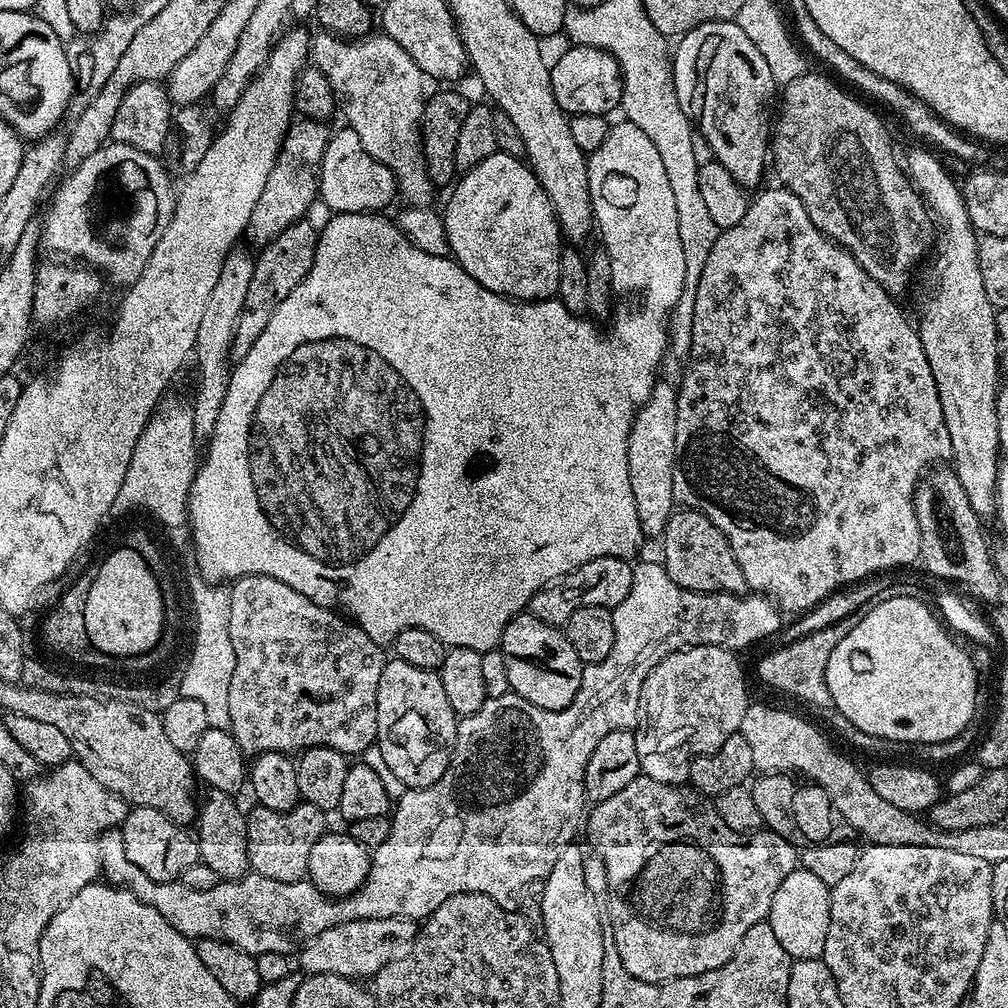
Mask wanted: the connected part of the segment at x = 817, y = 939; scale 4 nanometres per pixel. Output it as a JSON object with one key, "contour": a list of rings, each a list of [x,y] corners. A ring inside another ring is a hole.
{"contour":[[[797,866],[793,872],[786,874],[782,886],[778,886],[778,891],[774,893],[767,922],[778,937],[778,942],[782,942],[782,950],[786,950],[793,961],[821,959],[830,926],[829,884],[810,874],[810,870]]]}

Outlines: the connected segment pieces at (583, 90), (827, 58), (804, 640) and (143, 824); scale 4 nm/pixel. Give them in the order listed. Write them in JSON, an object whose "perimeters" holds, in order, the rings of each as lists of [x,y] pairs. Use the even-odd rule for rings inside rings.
{"perimeters":[[[[586,44],[568,46],[568,49],[551,65],[552,89],[558,106],[569,114],[584,113],[607,117],[616,112],[622,98],[620,67],[615,58],[600,48]]],[[[810,14],[800,16],[800,21],[794,24],[794,28],[798,36],[800,32],[801,37],[799,36],[799,39],[802,41],[803,47],[807,49],[809,53],[812,51],[822,63],[829,64],[829,66],[833,68],[831,71],[835,73],[841,81],[849,80],[849,82],[853,84],[853,86],[851,85],[853,89],[861,88],[861,90],[865,92],[865,94],[863,93],[865,97],[873,96],[873,98],[877,100],[877,102],[875,101],[877,105],[885,104],[886,107],[893,108],[893,110],[904,119],[905,126],[908,127],[914,135],[925,136],[925,138],[929,140],[927,143],[931,145],[933,149],[941,148],[941,150],[936,150],[939,150],[941,153],[949,152],[954,159],[961,160],[964,164],[976,164],[972,166],[983,165],[980,164],[984,160],[985,145],[983,143],[969,138],[959,130],[954,130],[951,124],[944,123],[935,112],[928,109],[926,102],[922,102],[910,90],[906,90],[902,85],[895,84],[886,78],[882,78],[878,74],[874,74],[874,70],[866,70],[866,66],[854,62],[854,58],[850,58],[850,54],[846,54],[846,50],[841,50],[832,39],[826,38],[826,34],[822,34],[822,30],[818,30],[818,26],[814,22],[814,18],[810,18]]],[[[863,611],[852,612],[849,616],[810,633],[809,636],[800,636],[797,640],[766,653],[756,668],[761,682],[769,684],[776,692],[793,696],[796,700],[830,701],[830,690],[826,686],[826,662],[830,662],[830,654],[834,654],[838,642],[842,642],[842,638],[846,638],[846,634],[850,634],[850,630],[854,630],[854,626],[858,626],[863,617]]],[[[133,807],[119,825],[126,858],[142,869],[154,882],[179,880],[189,866],[200,863],[200,844],[185,825],[175,824],[169,816],[153,808]]]]}

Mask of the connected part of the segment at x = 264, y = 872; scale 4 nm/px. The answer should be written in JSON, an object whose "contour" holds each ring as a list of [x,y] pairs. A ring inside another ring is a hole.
{"contour":[[[303,802],[294,806],[294,810],[279,812],[278,810],[266,810],[265,808],[253,807],[253,812],[247,813],[248,829],[248,867],[255,875],[262,878],[274,878],[274,882],[298,882],[308,875],[310,866],[310,850],[314,850],[314,842],[318,842],[326,835],[324,820],[326,814],[318,806]]]}

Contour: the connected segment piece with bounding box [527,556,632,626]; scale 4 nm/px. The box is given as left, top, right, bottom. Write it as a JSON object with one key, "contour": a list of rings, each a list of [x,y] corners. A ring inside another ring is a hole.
{"contour":[[[603,556],[594,558],[574,571],[560,576],[547,584],[544,588],[538,589],[530,598],[527,611],[531,612],[534,618],[538,618],[547,624],[563,626],[568,623],[570,614],[582,606],[602,606],[603,608],[617,608],[630,594],[630,582],[632,581],[632,564],[622,556]]]}

